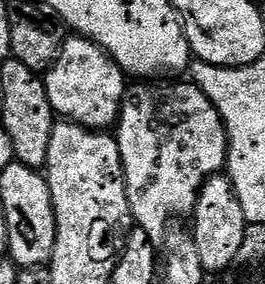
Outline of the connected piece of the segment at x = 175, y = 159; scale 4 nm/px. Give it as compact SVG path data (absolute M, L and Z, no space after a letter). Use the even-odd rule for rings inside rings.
M144 79L139 83L132 83L127 86L124 94L124 103L120 110L118 118L118 130L115 139L120 145L120 154L122 155L122 167L124 168L124 186L128 192L128 202L132 208L132 220L142 231L146 231L146 235L154 243L160 243L164 237L164 228L167 227L168 221L176 221L179 217L184 219L191 218L192 213L196 210L198 203L198 195L201 187L204 186L211 177L217 176L228 164L228 133L224 129L222 119L218 115L218 111L214 107L214 103L210 103L208 96L203 93L194 83L188 85L172 85L168 79Z

